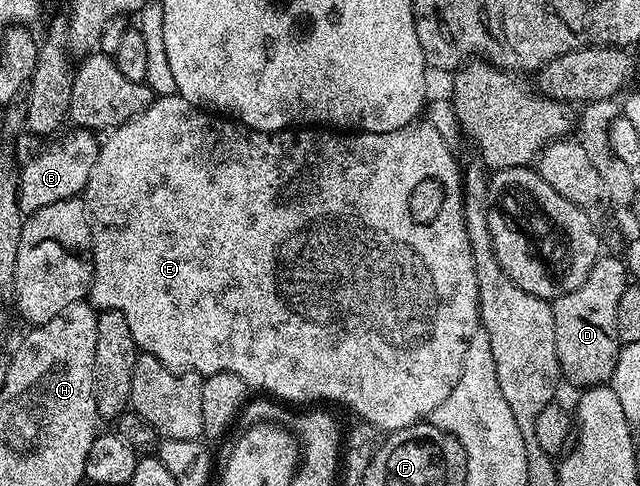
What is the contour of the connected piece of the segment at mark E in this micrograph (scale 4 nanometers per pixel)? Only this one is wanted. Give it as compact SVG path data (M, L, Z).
M176 94L176 95L162 95L162 96L160 96L160 97L157 97L157 98L154 98L154 101L153 101L153 104L152 104L152 105L150 105L150 107L149 107L149 108L147 108L147 109L146 109L146 110L145 110L145 111L144 111L144 112L143 112L143 113L139 113L139 114L138 114L138 115L137 115L137 116L136 116L136 117L135 117L135 118L134 118L134 119L132 119L132 120L131 120L131 121L127 121L127 122L126 122L126 123L124 123L124 124L123 124L123 125L119 125L119 126L118 126L118 127L114 127L114 128L112 128L112 130L110 130L110 131L109 131L109 132L108 132L108 134L106 134L106 135L105 135L105 136L104 136L104 139L103 139L103 142L102 142L102 143L101 143L101 152L100 152L100 153L99 153L99 157L98 157L98 158L97 158L97 160L96 160L96 161L95 161L95 169L91 169L91 177L90 177L90 178L89 178L89 180L88 180L88 181L87 181L87 185L86 185L86 186L85 186L85 189L84 189L84 192L83 192L83 198L84 198L84 200L85 200L85 207L86 207L86 209L87 209L87 210L88 210L88 211L89 211L89 224L90 224L90 225L91 225L91 229L92 229L92 230L93 230L93 284L92 284L92 285L91 285L91 289L90 289L90 290L89 290L89 293L88 293L88 296L87 296L87 299L88 299L88 302L90 302L90 303L92 303L92 304L93 304L93 306L94 306L94 308L97 308L97 309L100 309L100 310L101 310L101 311L118 311L118 312L119 312L119 313L123 313L123 317L127 317L127 325L131 325L131 337L135 337L135 341L136 341L136 342L137 342L137 346L138 346L138 348L140 348L140 350L141 350L141 351L142 351L142 352L144 352L144 354L147 354L147 355L150 355L150 356L151 356L151 357L155 357L155 358L156 358L156 359L158 359L158 360L159 360L159 361L163 361L163 365L167 365L167 366L168 366L168 367L169 367L169 368L170 368L170 369L172 369L172 370L173 370L173 371L176 371L176 372L178 372L178 373L184 373L184 372L187 372L187 371L193 371L193 372L194 372L194 373L196 373L196 374L197 374L197 375L199 375L199 376L202 376L202 377L204 377L204 376L206 376L206 375L214 375L214 374L215 374L215 373L219 373L219 372L220 372L220 371L226 371L226 372L227 372L227 373L235 373L235 377L243 377L243 381L244 381L244 382L245 382L245 383L246 383L246 385L248 385L248 386L249 386L249 388L251 388L251 389L252 389L252 390L253 390L253 391L254 391L254 392L257 392L257 393L264 393L264 394L265 394L265 395L266 395L266 396L269 396L269 397L272 397L272 398L273 398L273 399L274 399L274 400L277 400L277 401L280 401L280 399L286 399L286 401L287 401L287 402L289 402L289 403L309 403L309 404L305 404L305 405L317 405L317 404L320 404L320 403L317 403L317 402L319 402L319 401L320 401L320 399L322 399L322 401L323 401L323 402L325 402L325 403L338 403L338 405L339 405L339 406L341 406L341 407L346 407L346 409L347 409L347 410L349 410L349 411L354 411L354 413L355 413L355 414L357 414L357 415L358 415L358 416L357 416L357 417L356 417L356 418L357 418L357 419L358 419L358 420L360 420L360 422L363 422L363 423L370 423L370 425L371 425L371 426L375 426L375 427L377 427L377 428L380 428L380 429L381 429L381 431L383 431L383 432L385 432L385 433L392 433L392 432L394 432L394 431L398 431L398 430L399 430L399 429L403 429L403 428L404 428L404 427L412 427L412 426L413 426L413 424L414 424L414 423L420 423L420 422L422 422L422 421L425 421L425 420L428 420L428 418L429 418L429 414L431 414L431 412L433 412L433 411L434 411L434 410L435 410L435 409L439 409L439 405L443 405L443 401L447 401L447 397L451 397L451 393L452 393L452 392L453 392L453 390L454 390L454 389L455 389L455 385L456 385L456 384L457 384L457 382L458 382L458 381L459 381L459 377L460 377L460 376L461 376L461 374L462 374L462 373L463 373L463 357L464 357L464 356L465 356L465 354L466 354L466 353L467 353L467 347L468 347L468 345L469 345L469 342L470 342L470 341L471 341L471 339L472 339L472 337L473 337L473 335L476 335L476 334L478 334L478 331L479 331L479 320L480 320L480 317L481 317L481 310L480 310L480 309L479 309L479 285L478 285L478 284L477 284L477 278L476 278L476 277L475 277L475 261L474 261L474 260L473 260L473 250L472 250L472 249L471 249L471 245L470 245L470 244L469 244L469 238L468 238L468 237L467 237L467 229L466 229L466 228L465 228L465 212L464 212L464 210L463 210L463 171L462 171L462 168L461 168L461 167L460 167L460 166L459 166L459 167L458 167L458 168L457 168L457 159L456 159L456 157L455 157L455 156L453 156L453 151L452 151L452 149L451 149L451 148L449 148L449 147L448 147L448 145L447 145L447 144L445 144L445 139L444 139L444 137L443 137L443 136L441 136L441 135L440 135L440 133L439 133L439 132L437 132L437 131L436 131L436 129L435 129L435 128L433 128L433 127L432 127L432 125L431 125L431 124L429 124L429 123L421 123L421 122L422 122L422 121L414 121L414 122L412 122L412 123L408 123L408 125L407 125L407 126L406 126L406 127L404 127L404 128L403 128L403 129L395 129L395 130L394 130L394 131L388 131L388 132L387 132L387 133L371 133L371 132L370 132L370 131L359 131L359 132L356 132L356 133L334 133L334 132L333 132L333 131L332 131L332 130L329 130L329 129L290 129L290 130L287 130L287 131L253 131L253 130L251 130L251 129L250 129L250 127L244 127L244 125L243 125L243 124L241 124L241 123L239 123L239 122L236 122L236 121L234 121L234 120L232 120L232 119L230 119L230 118L228 118L228 117L225 117L225 118L221 118L221 117L218 117L218 116L217 116L217 115L216 115L216 114L213 114L213 113L210 113L210 112L208 112L208 111L206 111L206 110L204 110L204 109L202 109L202 108L199 108L199 107L192 107L192 105L191 105L191 104L190 104L190 103L188 103L188 102L187 102L187 101L186 101L186 100L185 100L185 98L184 98L184 97L183 97L183 96L182 96L182 95L178 95L178 94Z

